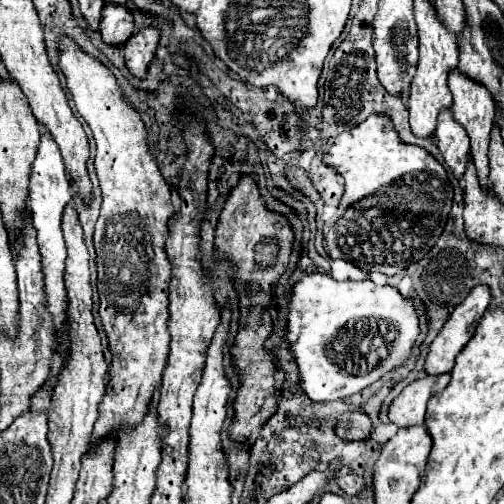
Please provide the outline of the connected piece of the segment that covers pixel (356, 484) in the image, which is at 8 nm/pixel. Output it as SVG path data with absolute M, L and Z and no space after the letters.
M347 473L347 475L339 475L337 477L337 485L347 493L347 495L359 495L365 489L365 479L355 475L355 473Z

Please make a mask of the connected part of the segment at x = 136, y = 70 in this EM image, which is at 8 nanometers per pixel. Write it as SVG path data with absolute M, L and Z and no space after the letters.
M145 27L139 33L133 33L127 43L123 43L121 51L125 57L125 65L129 71L137 77L145 77L147 65L151 63L157 43L159 43L159 29L155 27Z

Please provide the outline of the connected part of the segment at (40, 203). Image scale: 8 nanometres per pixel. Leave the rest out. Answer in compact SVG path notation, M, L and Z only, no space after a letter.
M43 129L43 133L41 133L41 143L39 143L39 151L37 151L37 157L35 157L35 163L33 163L33 169L31 169L31 183L29 183L29 207L31 207L31 211L33 211L33 225L35 225L35 229L37 229L37 239L39 239L39 249L41 249L41 255L43 255L43 273L45 273L45 293L47 293L47 307L49 307L49 313L55 317L55 327L57 327L57 339L61 341L61 321L63 321L63 311L65 311L65 307L67 307L67 291L65 291L65 285L63 285L63 271L65 271L65 241L63 241L63 233L61 233L61 215L63 215L63 209L65 209L65 205L71 201L71 181L67 179L67 171L65 171L65 167L63 167L63 155L59 155L59 147L55 147L55 139L51 139L51 135L47 135L45 133L45 129Z

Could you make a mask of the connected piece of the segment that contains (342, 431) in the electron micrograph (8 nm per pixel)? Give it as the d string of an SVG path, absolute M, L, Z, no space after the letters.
M353 411L339 417L335 431L347 441L363 441L371 435L371 419L365 411Z

